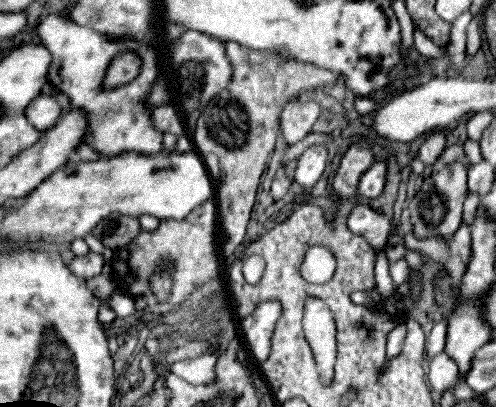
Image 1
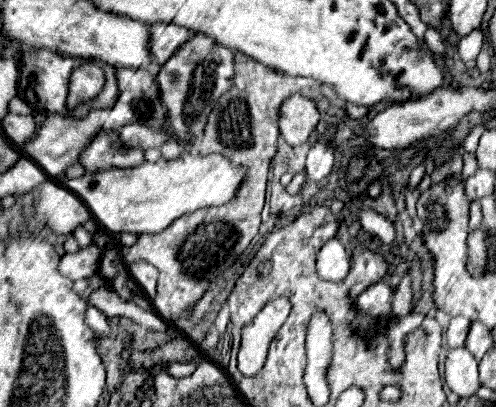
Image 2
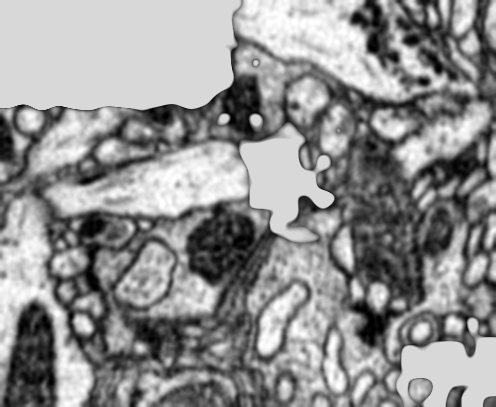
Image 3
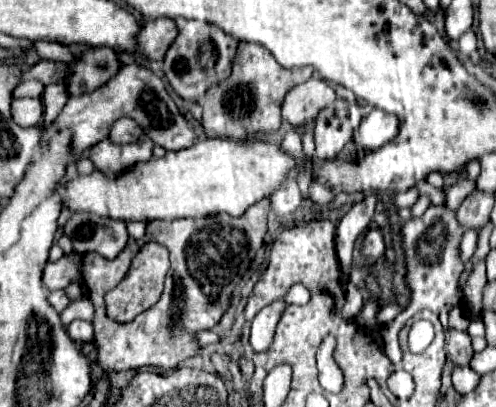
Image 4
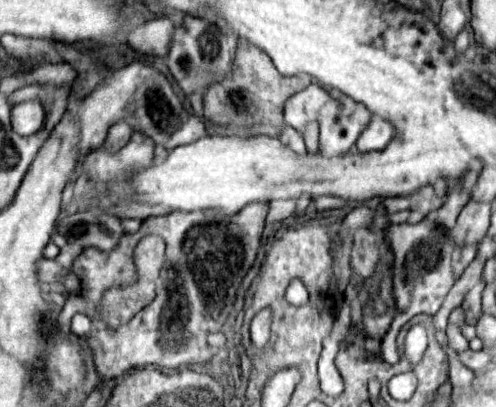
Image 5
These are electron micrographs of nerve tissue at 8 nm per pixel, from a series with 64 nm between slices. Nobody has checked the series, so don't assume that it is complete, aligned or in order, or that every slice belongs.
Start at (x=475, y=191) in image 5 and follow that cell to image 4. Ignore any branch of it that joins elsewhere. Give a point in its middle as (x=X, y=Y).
(x=494, y=165)

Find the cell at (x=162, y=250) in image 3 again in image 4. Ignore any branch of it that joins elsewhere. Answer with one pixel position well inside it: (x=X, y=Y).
(x=144, y=282)

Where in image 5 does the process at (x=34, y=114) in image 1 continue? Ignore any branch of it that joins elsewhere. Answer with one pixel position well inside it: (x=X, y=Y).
(x=28, y=118)

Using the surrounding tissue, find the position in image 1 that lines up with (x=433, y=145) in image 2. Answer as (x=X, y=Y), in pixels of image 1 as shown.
(x=432, y=143)

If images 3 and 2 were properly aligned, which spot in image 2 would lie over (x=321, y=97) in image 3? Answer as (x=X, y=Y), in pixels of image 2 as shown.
(x=312, y=111)

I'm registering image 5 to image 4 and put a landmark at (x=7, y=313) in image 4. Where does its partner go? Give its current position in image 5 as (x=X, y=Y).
(x=9, y=308)

